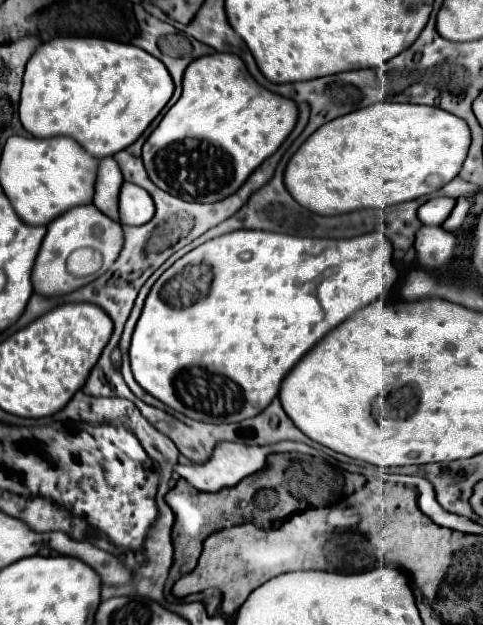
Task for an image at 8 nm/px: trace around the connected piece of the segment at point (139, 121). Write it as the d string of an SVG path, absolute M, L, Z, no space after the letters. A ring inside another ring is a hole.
M91 36L56 37L42 44L28 60L18 112L22 126L32 136L70 136L94 158L104 158L134 144L168 104L172 92L174 82L166 66L138 46Z

